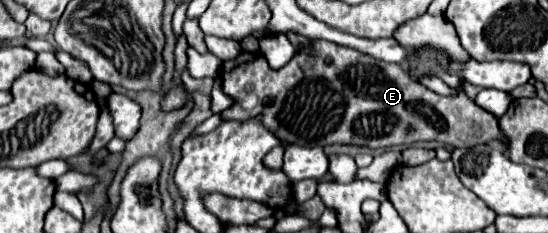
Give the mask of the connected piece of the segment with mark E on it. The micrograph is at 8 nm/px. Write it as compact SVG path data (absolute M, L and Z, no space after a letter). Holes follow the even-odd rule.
M316 40L312 44L312 52L296 52L294 58L280 70L272 70L266 62L266 58L262 54L256 54L256 52L240 52L234 60L228 60L224 62L224 68L222 68L222 86L224 86L224 92L234 100L234 104L230 108L226 108L222 112L222 118L224 120L238 120L238 122L246 122L250 118L256 118L256 116L262 116L262 124L266 130L270 130L276 138L280 140L286 140L286 142L292 142L292 144L300 144L300 146L308 146L308 144L320 144L320 146L326 146L326 144L360 144L360 146L368 146L368 148L390 148L390 146L398 146L398 144L412 144L412 142L418 142L418 140L436 140L440 144L452 144L456 148L472 148L476 144L486 144L486 142L492 142L492 140L500 140L504 142L504 136L500 136L500 128L498 128L498 120L496 116L492 116L490 112L482 110L478 104L474 104L474 100L470 100L466 96L466 92L460 88L456 88L456 94L454 96L440 96L432 90L428 90L426 86L422 86L420 82L412 80L408 76L406 70L402 70L402 66L398 64L384 64L380 60L372 60L370 56L364 56L362 52L356 52L352 48L340 48L338 44L328 44L324 40ZM246 94L256 94L260 98L260 104L252 110L252 112L246 112L240 108L240 102L244 100Z

